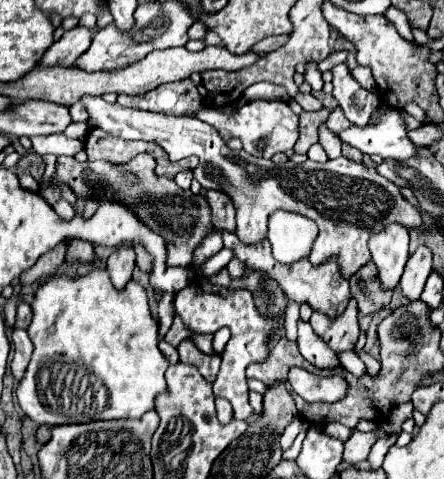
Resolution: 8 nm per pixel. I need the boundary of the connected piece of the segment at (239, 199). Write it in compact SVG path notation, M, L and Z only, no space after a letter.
M88 96L82 102L86 104L86 110L88 110L90 118L98 122L98 128L102 128L104 132L108 132L112 136L118 136L118 138L124 138L124 140L156 142L156 144L160 144L166 150L170 162L176 162L182 156L198 156L200 164L194 170L194 178L202 184L204 190L208 190L208 188L220 190L232 200L232 204L236 208L236 236L244 244L258 244L260 240L264 240L266 222L268 222L272 212L276 212L276 210L296 212L296 214L302 214L302 216L314 220L318 224L318 230L320 230L308 260L312 264L324 264L324 262L330 262L332 258L336 258L340 274L344 278L350 278L364 264L368 264L370 252L368 252L368 244L366 242L376 230L382 230L382 226L388 226L388 224L396 222L396 224L402 224L408 232L410 230L428 232L428 226L424 226L424 222L422 222L422 212L414 204L404 200L404 196L400 192L400 186L396 186L394 182L382 178L372 166L352 162L352 160L348 160L344 156L340 156L336 160L322 162L322 164L306 160L306 162L296 164L296 166L292 162L286 162L286 164L278 166L272 160L248 156L244 150L240 150L240 152L230 150L226 146L226 142L220 140L220 134L216 132L216 128L212 128L210 124L204 124L204 122L192 118L192 116L178 118L178 116L168 116L168 114L156 114L156 112L124 108L120 104L108 104L100 96Z

